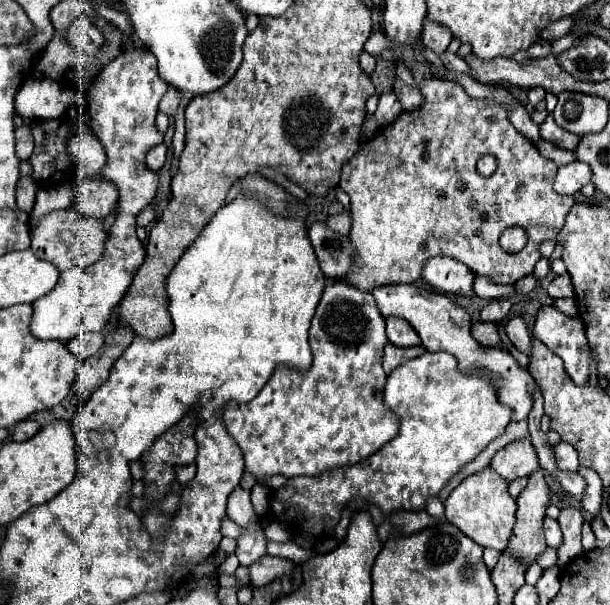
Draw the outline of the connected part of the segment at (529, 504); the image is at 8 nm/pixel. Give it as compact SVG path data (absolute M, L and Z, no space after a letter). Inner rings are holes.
M534 472L528 478L528 486L516 498L518 502L516 526L514 526L508 550L516 558L522 558L526 564L532 564L536 556L546 548L542 522L544 522L550 498L552 498L552 490L546 484L542 472Z

